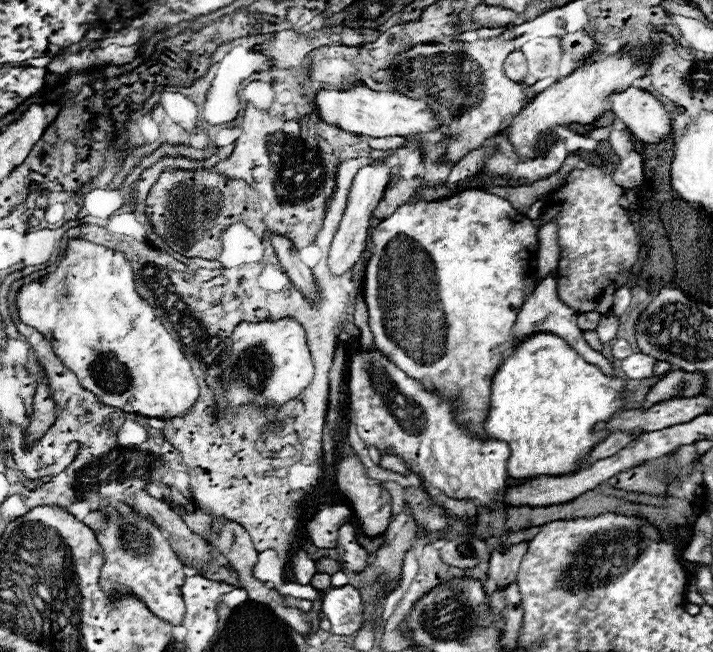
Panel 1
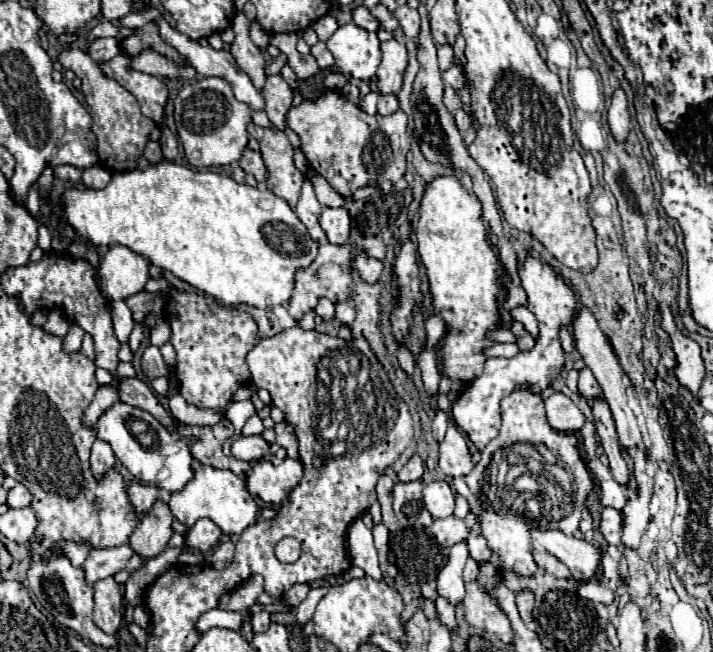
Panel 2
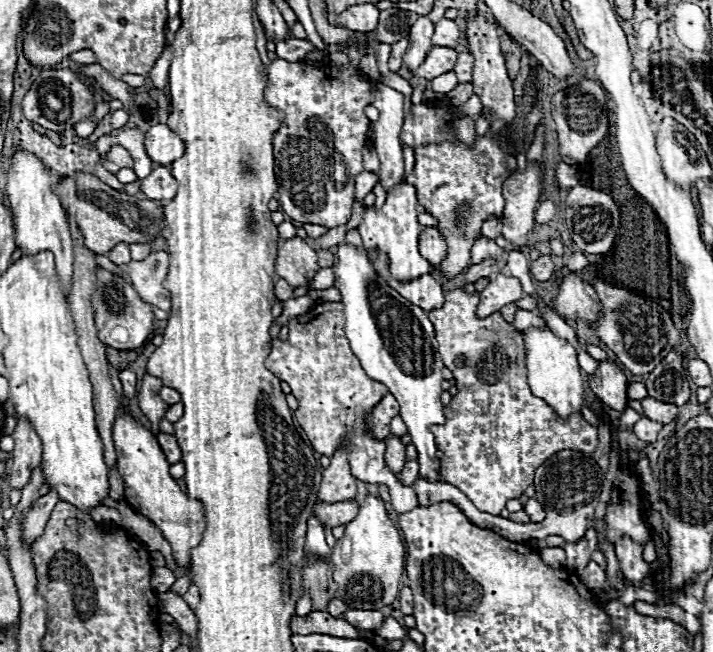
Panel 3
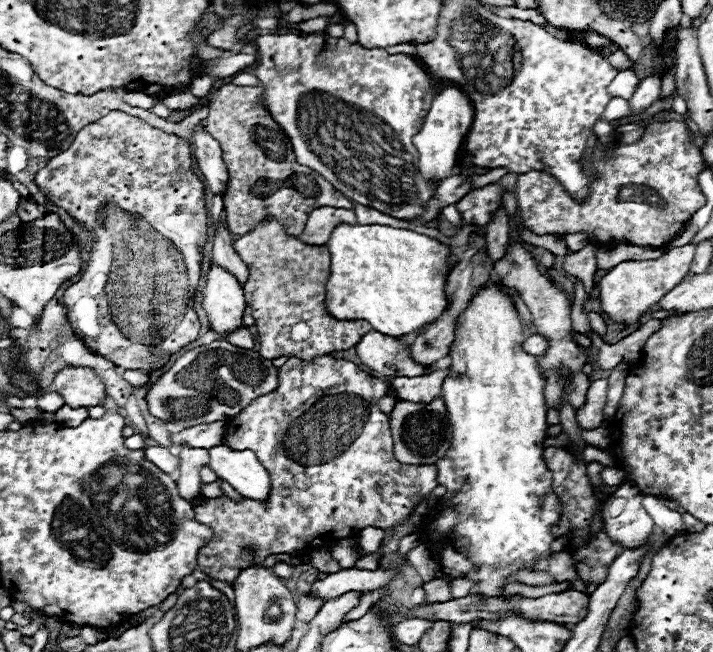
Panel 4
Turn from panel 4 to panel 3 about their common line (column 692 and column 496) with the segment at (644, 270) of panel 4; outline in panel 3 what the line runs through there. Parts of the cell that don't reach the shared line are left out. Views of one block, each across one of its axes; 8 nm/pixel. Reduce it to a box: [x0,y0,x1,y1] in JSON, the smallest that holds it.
[472,236,500,264]

